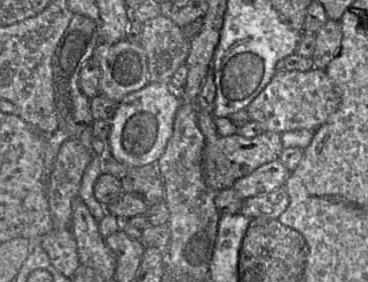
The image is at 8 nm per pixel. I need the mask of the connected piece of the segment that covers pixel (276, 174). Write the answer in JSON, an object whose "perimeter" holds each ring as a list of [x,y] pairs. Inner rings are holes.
{"perimeter":[[[279,161],[266,163],[251,174],[239,178],[232,188],[242,199],[266,195],[283,187],[291,172]]]}

